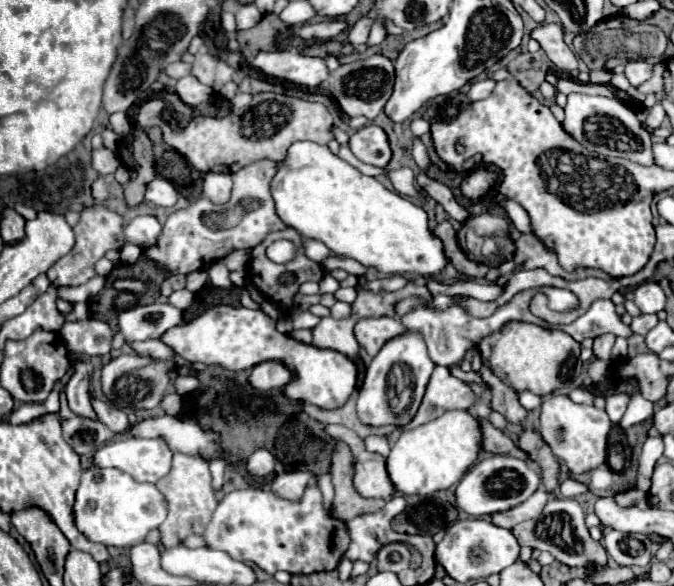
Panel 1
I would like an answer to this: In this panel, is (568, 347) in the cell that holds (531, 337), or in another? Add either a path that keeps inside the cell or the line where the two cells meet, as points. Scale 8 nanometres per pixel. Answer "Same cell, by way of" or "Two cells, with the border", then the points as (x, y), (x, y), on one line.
Same cell, by way of (551, 342)

